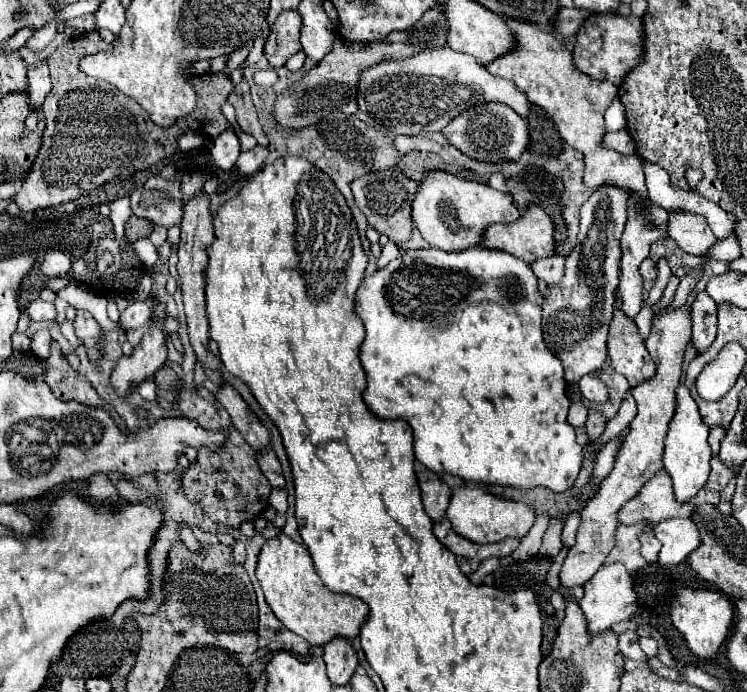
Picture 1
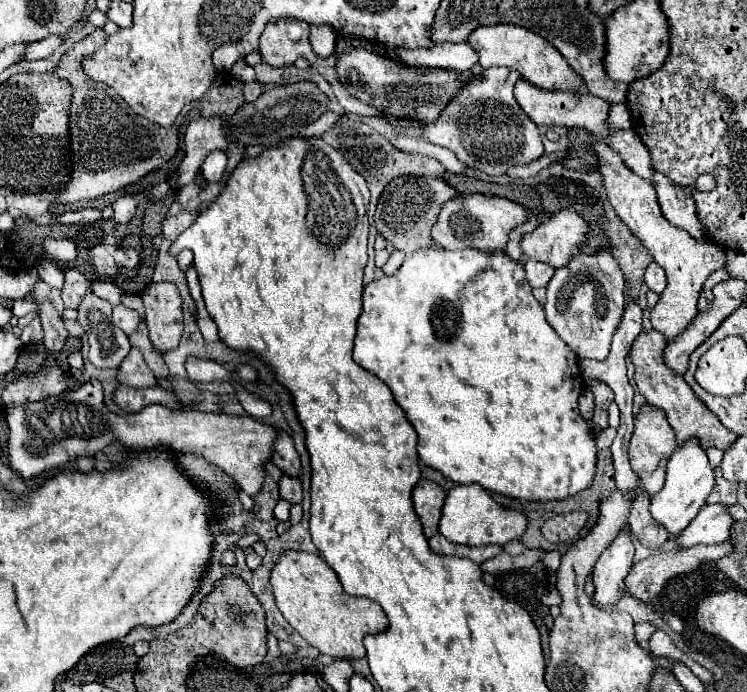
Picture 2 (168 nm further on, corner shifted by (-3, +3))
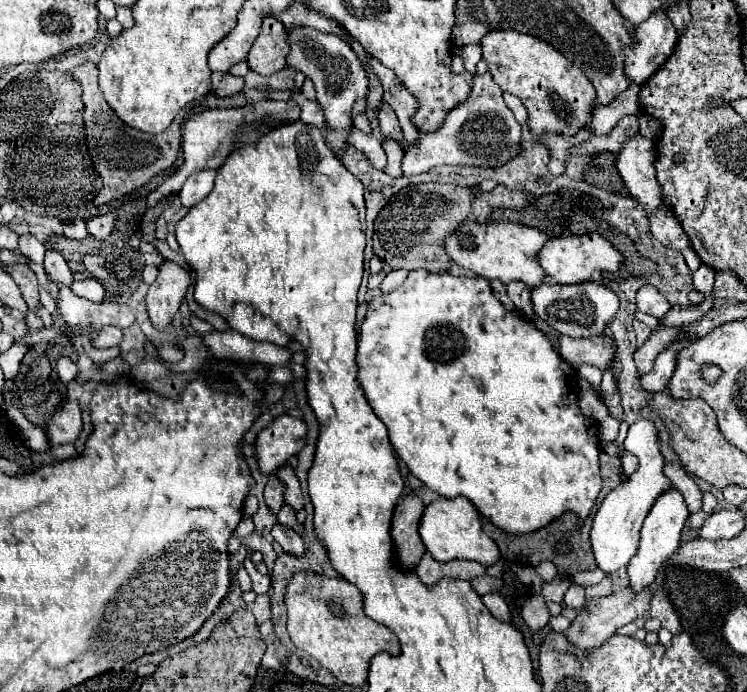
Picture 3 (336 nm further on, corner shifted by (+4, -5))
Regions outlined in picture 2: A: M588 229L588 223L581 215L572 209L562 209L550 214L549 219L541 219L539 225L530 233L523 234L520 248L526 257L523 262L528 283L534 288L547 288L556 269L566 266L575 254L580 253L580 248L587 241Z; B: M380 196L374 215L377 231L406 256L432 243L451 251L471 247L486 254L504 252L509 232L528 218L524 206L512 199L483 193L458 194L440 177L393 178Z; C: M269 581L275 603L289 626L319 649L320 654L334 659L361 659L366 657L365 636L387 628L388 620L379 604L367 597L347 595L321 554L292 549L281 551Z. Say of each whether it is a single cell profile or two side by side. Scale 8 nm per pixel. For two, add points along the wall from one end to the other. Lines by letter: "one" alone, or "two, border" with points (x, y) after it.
A: two, border (526, 258), (529, 257), (545, 262), (555, 270)
B: two, border (458, 194), (446, 200), (438, 208), (429, 232), (433, 242)
C: one

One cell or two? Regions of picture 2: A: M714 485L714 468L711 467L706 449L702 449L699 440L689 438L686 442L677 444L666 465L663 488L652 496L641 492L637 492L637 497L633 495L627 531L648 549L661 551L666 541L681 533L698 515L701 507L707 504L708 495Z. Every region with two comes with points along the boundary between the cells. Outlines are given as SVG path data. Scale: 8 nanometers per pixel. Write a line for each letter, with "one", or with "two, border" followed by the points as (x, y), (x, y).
A: two, border (650, 496), (648, 506), (650, 515), (670, 537)

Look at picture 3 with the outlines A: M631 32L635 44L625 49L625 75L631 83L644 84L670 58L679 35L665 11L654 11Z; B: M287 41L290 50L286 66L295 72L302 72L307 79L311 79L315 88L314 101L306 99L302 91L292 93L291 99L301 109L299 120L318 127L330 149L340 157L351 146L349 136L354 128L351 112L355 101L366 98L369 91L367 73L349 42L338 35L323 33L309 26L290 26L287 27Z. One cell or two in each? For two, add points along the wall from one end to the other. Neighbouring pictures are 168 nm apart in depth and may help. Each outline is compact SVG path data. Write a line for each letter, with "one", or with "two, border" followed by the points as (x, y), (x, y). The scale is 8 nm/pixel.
A: one
B: two, border (316, 99), (323, 113), (325, 135)

